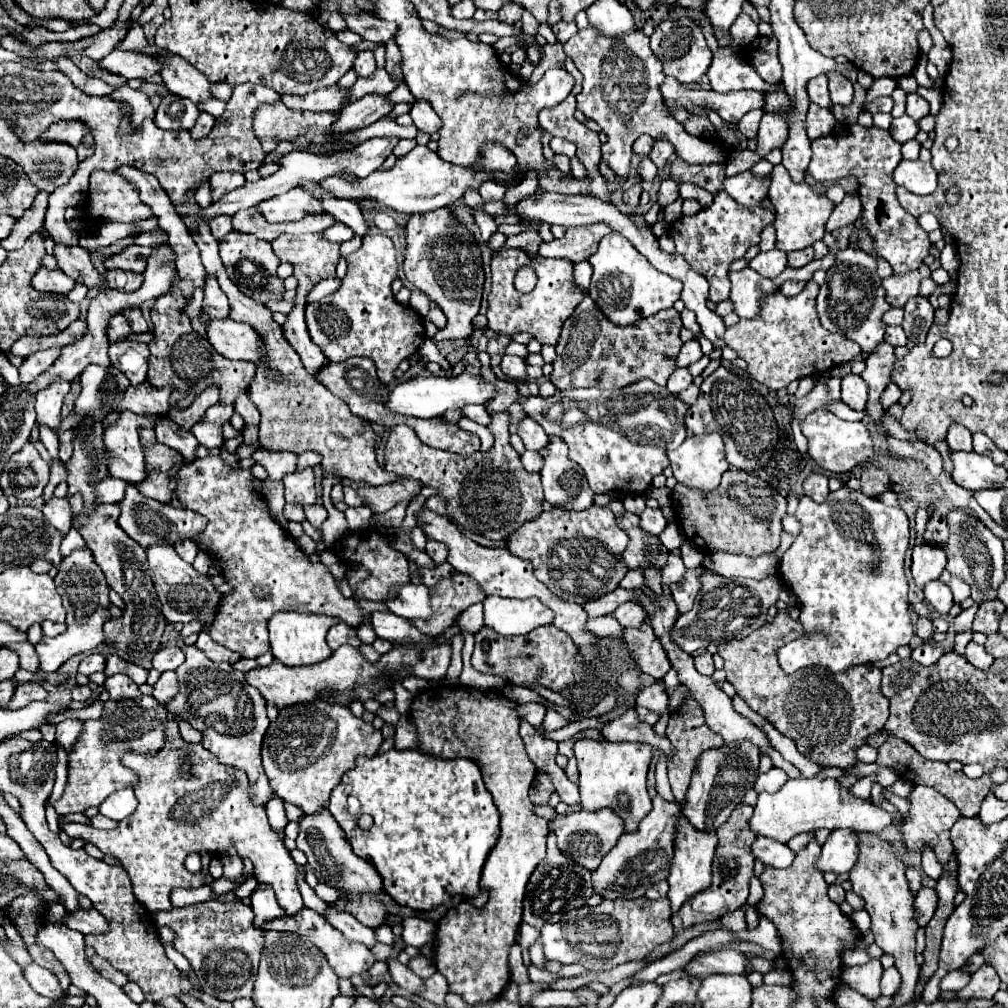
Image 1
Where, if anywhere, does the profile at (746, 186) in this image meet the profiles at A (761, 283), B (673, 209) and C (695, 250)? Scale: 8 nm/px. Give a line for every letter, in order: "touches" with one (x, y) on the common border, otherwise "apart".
A: apart
B: apart
C: touches (738, 202)

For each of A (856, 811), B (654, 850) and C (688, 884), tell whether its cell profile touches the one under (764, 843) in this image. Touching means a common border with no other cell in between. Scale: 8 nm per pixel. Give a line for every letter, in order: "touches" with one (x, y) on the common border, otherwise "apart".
A: touches (772, 839)
B: apart
C: apart

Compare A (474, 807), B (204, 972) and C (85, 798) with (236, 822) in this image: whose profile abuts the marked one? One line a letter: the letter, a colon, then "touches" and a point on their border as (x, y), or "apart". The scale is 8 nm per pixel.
A: apart
B: touches (163, 911)
C: touches (143, 753)

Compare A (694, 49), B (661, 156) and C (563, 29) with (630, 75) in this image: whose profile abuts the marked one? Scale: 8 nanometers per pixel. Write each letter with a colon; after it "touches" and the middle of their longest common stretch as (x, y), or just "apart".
A: touches (656, 57)
B: touches (669, 142)
C: touches (569, 37)

